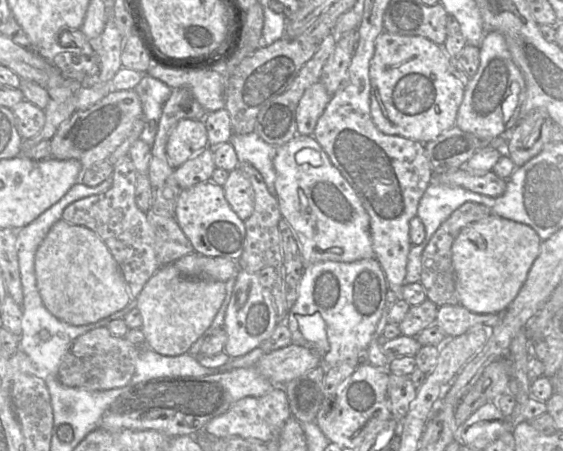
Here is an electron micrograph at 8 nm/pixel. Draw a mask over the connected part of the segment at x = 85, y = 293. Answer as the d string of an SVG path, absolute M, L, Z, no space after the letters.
M62 219L49 230L39 245L34 259L37 288L47 310L56 318L74 326L96 323L123 309L131 295L123 274L100 237L87 227L73 225Z

